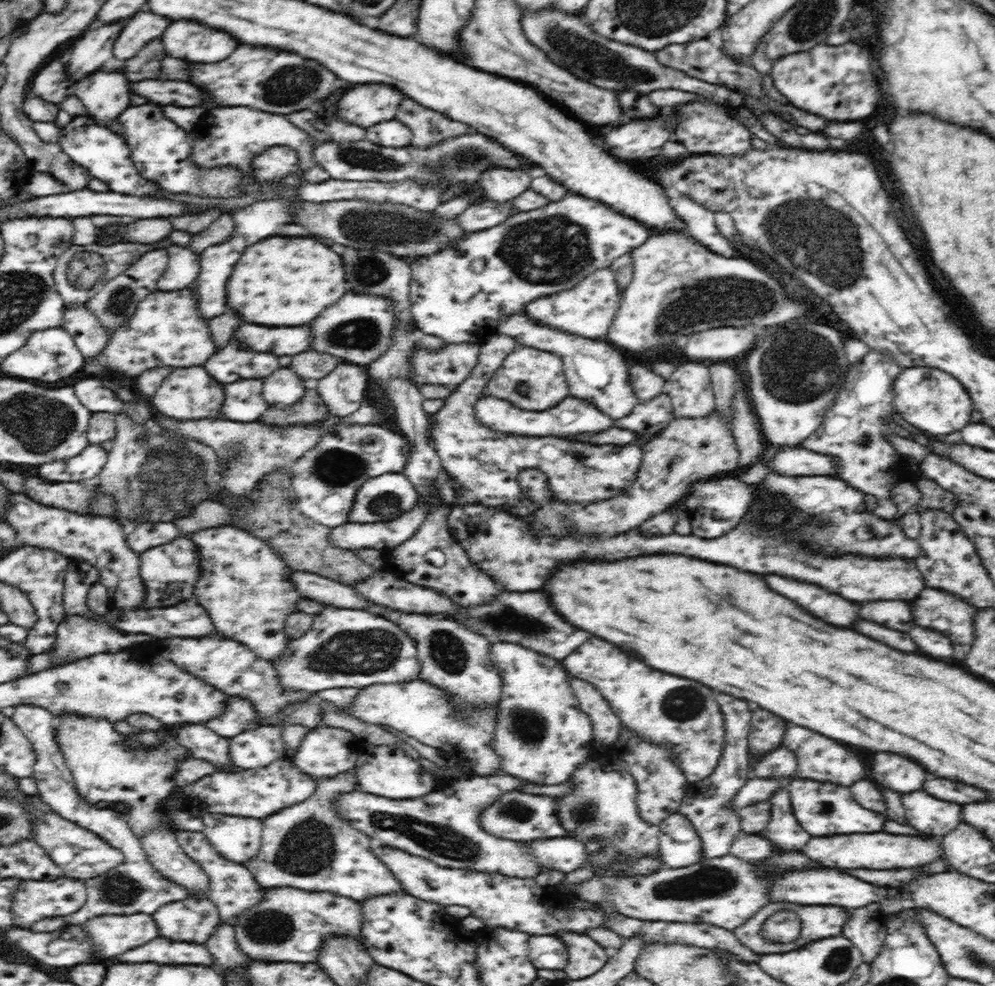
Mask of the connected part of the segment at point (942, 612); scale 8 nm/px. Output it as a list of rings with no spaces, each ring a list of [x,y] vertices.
[[[925,587],[912,612],[918,626],[934,628],[952,640],[954,658],[966,658],[974,640],[974,606],[942,590]]]

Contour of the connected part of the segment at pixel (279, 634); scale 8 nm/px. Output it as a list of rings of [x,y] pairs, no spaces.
[[[222,525],[190,534],[199,553],[200,576],[194,586],[195,601],[200,602],[214,622],[215,630],[224,637],[245,644],[264,660],[273,661],[289,647],[285,619],[301,599],[298,589],[289,581],[292,570],[265,540],[240,528]]]

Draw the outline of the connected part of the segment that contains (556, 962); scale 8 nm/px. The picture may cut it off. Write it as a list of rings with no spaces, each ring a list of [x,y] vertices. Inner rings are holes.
[[[554,935],[529,936],[530,959],[534,967],[563,970],[568,964],[568,948]]]

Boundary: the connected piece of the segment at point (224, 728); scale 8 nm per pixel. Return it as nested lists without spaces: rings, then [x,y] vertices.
[[[238,696],[230,698],[230,700],[226,700],[226,702],[228,702],[226,712],[224,712],[222,716],[210,720],[206,726],[208,726],[210,730],[218,732],[220,736],[226,736],[226,738],[236,736],[236,734],[240,734],[240,732],[244,732],[244,730],[250,730],[250,728],[248,728],[248,722],[250,722],[250,720],[254,718],[254,714],[256,714],[254,704],[252,704],[250,700],[244,700],[244,698],[238,698]]]

